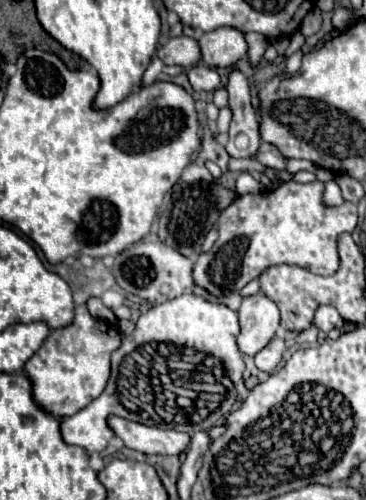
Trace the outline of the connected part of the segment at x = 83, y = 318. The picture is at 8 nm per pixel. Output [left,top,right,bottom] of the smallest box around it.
[24,306,120,418]

